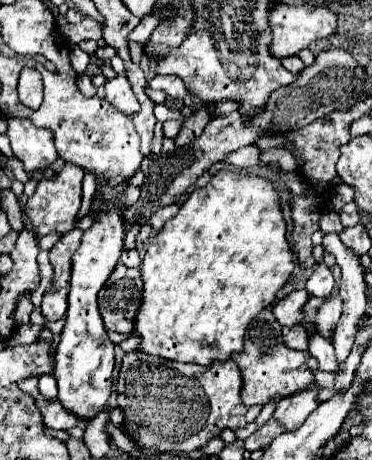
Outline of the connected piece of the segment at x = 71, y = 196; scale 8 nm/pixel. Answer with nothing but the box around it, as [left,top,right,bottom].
[25,164,83,236]

